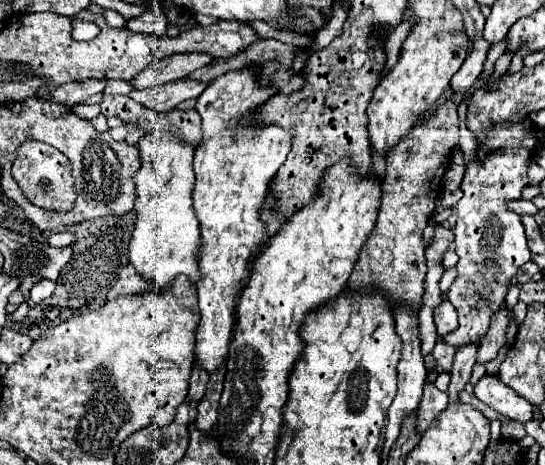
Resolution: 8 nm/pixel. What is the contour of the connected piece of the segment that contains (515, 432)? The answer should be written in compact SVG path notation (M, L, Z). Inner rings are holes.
M511 421L507 425L501 427L501 435L507 437L507 439L523 439L527 433L525 433L525 427L523 423L517 423L517 421Z

